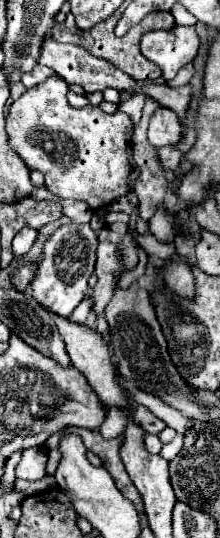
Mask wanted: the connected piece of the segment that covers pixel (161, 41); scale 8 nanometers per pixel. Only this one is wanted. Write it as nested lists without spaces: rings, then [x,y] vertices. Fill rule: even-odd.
[[[175,24],[171,30],[153,30],[141,38],[141,54],[157,64],[165,80],[171,80],[179,68],[189,64],[199,50],[195,26]]]

